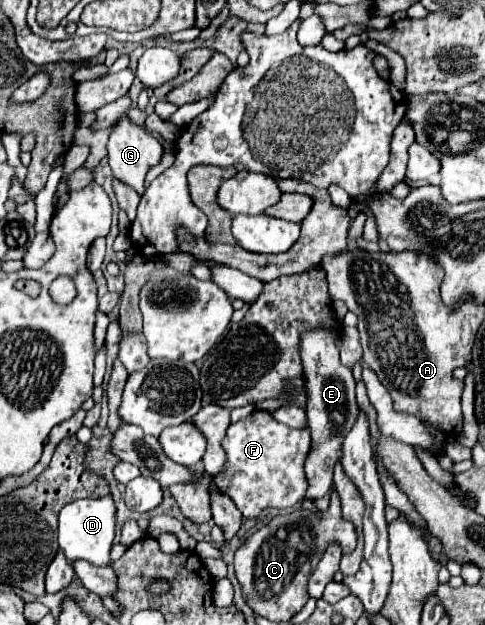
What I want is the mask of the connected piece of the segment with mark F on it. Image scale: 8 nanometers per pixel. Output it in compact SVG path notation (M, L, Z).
M256 410L248 418L232 424L222 440L228 454L226 472L214 480L228 494L244 518L256 518L264 508L290 508L304 498L308 478L304 478L304 460L310 450L310 432L294 430L274 420L270 412Z

